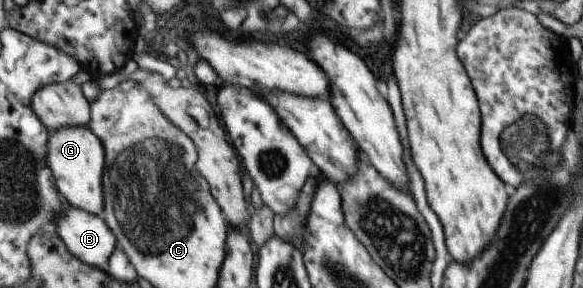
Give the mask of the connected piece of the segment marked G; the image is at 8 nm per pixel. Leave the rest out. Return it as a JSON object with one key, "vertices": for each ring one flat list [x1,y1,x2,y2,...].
{"vertices":[[63,127,51,134,48,148,49,169,52,169,61,197,70,206,94,216,105,211,106,150,102,143,89,127]]}

